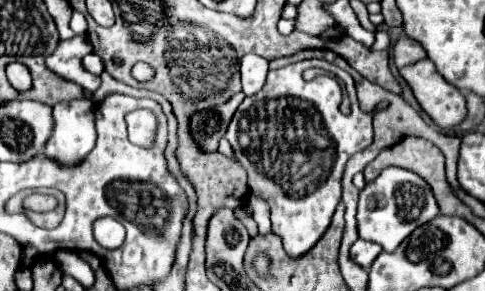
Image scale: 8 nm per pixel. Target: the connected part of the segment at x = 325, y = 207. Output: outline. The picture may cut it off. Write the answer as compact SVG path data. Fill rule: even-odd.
M305 59L281 69L269 69L263 89L243 99L225 137L249 175L251 191L261 195L271 207L273 233L283 239L289 255L299 257L309 251L329 227L341 203L343 167L353 153L371 145L373 129L371 115L359 109L351 75L325 59ZM309 67L329 71L345 83L351 99L349 115L343 115L339 107L301 105L301 75ZM259 117L269 117L269 125L259 125Z

